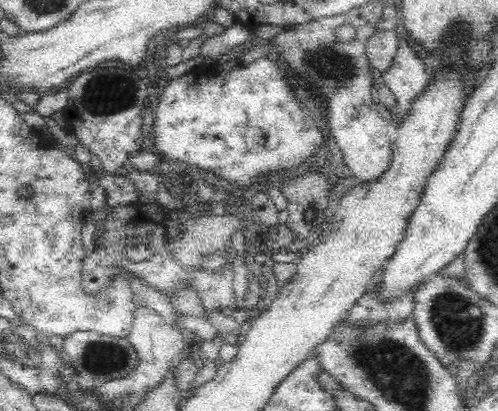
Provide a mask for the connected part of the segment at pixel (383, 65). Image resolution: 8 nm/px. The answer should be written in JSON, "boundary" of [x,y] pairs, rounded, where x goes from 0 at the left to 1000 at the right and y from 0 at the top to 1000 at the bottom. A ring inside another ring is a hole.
{"boundary":[[[793,71],[761,75],[755,73],[737,97],[733,129],[741,141],[743,156],[759,165],[767,178],[775,175],[787,156],[787,141],[799,117],[799,80]]]}

